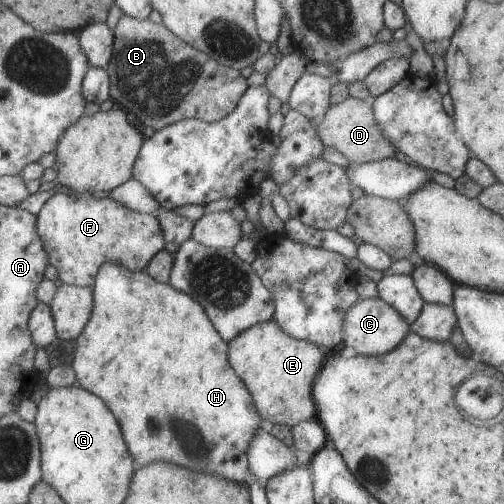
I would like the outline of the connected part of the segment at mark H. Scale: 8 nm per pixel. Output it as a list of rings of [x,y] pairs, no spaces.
[[[108,261],[100,266],[95,278],[93,299],[92,316],[77,338],[76,353],[71,365],[77,376],[77,384],[102,398],[106,406],[112,411],[112,414],[118,419],[126,446],[129,448],[136,466],[143,467],[150,464],[150,462],[154,462],[154,460],[164,460],[164,462],[172,462],[176,466],[190,468],[194,472],[216,475],[227,481],[230,480],[230,482],[235,482],[243,487],[248,486],[249,488],[250,484],[255,480],[255,474],[250,470],[247,450],[257,430],[262,427],[268,427],[267,422],[261,417],[250,391],[236,374],[228,360],[228,343],[224,342],[220,334],[214,330],[212,321],[208,318],[202,306],[191,296],[176,290],[172,285],[156,282],[154,278],[144,271],[134,272]]]

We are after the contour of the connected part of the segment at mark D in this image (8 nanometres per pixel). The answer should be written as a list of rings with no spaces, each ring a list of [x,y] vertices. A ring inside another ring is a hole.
[[[348,97],[340,104],[330,105],[324,120],[318,124],[318,136],[325,146],[332,146],[341,152],[349,162],[365,163],[394,157],[399,150],[397,146],[382,132],[381,126],[374,116],[372,100],[363,101]]]

